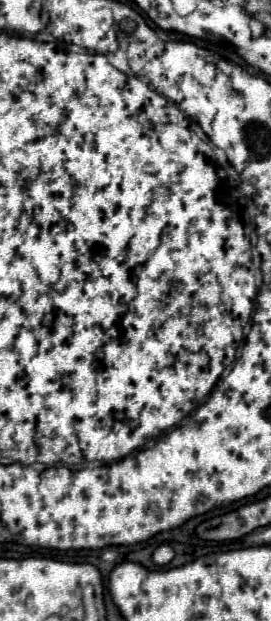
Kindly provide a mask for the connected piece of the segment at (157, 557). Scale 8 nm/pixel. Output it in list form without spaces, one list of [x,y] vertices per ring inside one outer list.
[[[160,545],[156,551],[154,551],[154,563],[156,565],[168,565],[174,557],[174,549],[170,545]]]

